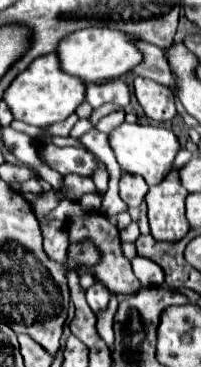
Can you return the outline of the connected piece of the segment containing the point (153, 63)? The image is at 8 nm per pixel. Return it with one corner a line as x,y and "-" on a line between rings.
139,41
137,45
141,45
141,53
145,53
145,57
143,57
141,65
137,65
137,69
133,69
133,73
173,89
175,87
173,85
173,75
171,75
169,63
165,59
165,51
161,47
145,43
145,41

